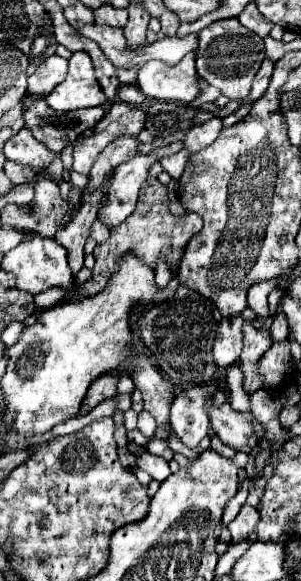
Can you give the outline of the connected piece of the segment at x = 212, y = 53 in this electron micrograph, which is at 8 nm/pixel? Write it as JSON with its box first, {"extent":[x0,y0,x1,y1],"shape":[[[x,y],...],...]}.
{"extent":[197,18,265,100],"shape":[[[225,18],[211,22],[199,32],[199,50],[197,50],[197,72],[199,76],[209,82],[211,86],[219,88],[223,96],[231,96],[231,100],[245,100],[249,94],[249,84],[253,82],[253,76],[257,74],[257,68],[265,60],[265,46],[263,38],[259,38],[255,32],[249,32],[237,18]]]}

